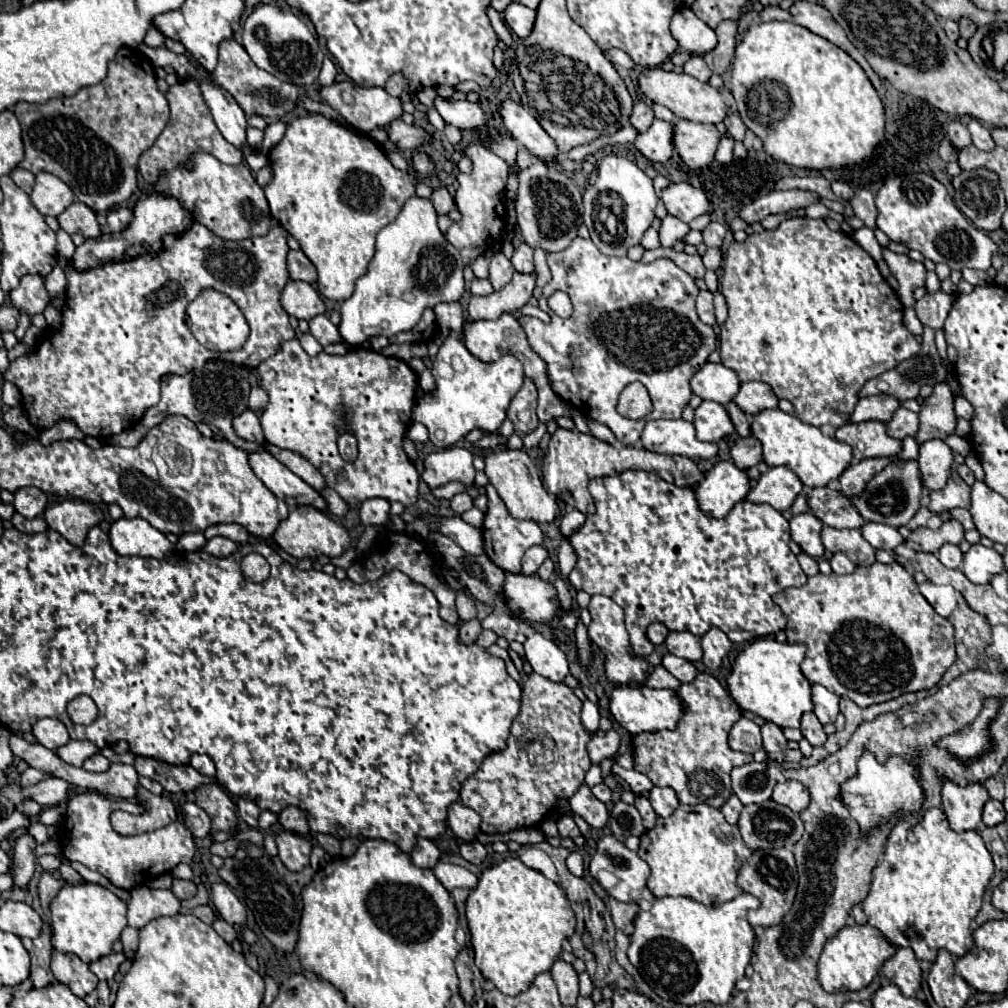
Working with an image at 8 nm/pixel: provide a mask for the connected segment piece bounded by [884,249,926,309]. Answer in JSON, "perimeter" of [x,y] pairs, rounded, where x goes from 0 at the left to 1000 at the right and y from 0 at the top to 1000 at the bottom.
{"perimeter":[[[877,247],[877,259],[881,261],[885,273],[891,277],[893,281],[893,287],[891,287],[891,295],[895,299],[897,305],[907,305],[907,295],[905,295],[905,289],[909,285],[915,285],[917,283],[917,277],[919,277],[919,267],[915,261],[911,259],[905,259],[901,253],[891,253],[891,251],[885,251],[883,247]]]}

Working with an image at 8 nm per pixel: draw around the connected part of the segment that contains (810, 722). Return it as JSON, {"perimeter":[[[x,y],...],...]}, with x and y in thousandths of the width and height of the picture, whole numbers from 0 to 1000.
{"perimeter":[[[806,705],[800,707],[800,709],[796,709],[794,725],[796,725],[796,729],[804,735],[804,739],[808,739],[808,741],[817,739],[817,735],[819,735],[817,721],[815,721],[815,717],[812,715],[812,711],[810,711]]]}

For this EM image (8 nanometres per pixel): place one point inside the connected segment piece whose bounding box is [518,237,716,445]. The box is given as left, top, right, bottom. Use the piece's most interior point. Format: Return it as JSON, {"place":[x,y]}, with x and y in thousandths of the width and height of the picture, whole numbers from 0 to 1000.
{"place":[627,318]}

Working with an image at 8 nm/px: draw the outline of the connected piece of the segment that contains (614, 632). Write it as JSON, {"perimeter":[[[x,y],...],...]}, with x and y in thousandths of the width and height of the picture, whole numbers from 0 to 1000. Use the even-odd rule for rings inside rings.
{"perimeter":[[[589,590],[583,606],[587,610],[587,618],[583,622],[583,630],[585,636],[591,638],[597,646],[601,646],[601,670],[607,678],[611,680],[621,680],[625,676],[637,676],[639,668],[643,664],[643,656],[637,652],[629,652],[625,646],[625,636],[623,636],[623,628],[619,624],[619,606],[617,602],[613,602],[605,592],[601,590]]]}

